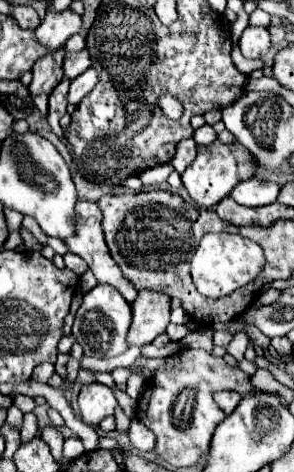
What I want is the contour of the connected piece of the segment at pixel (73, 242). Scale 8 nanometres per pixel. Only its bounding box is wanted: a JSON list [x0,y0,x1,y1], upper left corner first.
[63,201,137,303]

